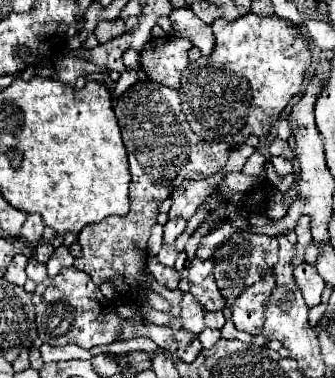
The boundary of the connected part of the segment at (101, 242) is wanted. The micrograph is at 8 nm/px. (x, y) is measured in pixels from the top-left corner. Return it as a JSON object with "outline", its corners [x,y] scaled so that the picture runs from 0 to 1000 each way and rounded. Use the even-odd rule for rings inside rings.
{"outline":[[[460,214],[406,220],[358,262],[346,262],[340,294],[364,341],[370,384],[382,394],[394,458],[388,563],[370,579],[316,574],[304,590],[257,595],[233,622],[245,669],[227,680],[221,706],[263,722],[287,754],[328,743],[346,775],[382,802],[412,802],[430,780],[448,812],[496,828],[513,817],[513,807],[460,765],[448,765],[430,738],[430,728],[442,728],[436,643],[454,595],[466,595],[472,542],[501,526],[543,479],[615,474],[651,458],[675,437],[693,384],[621,378],[615,368],[591,362],[543,299],[531,246],[507,230],[466,225]]]}

